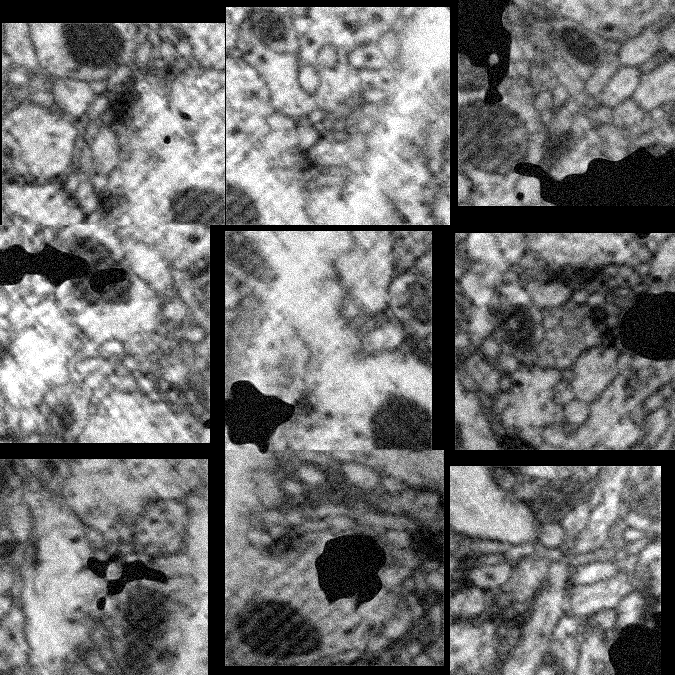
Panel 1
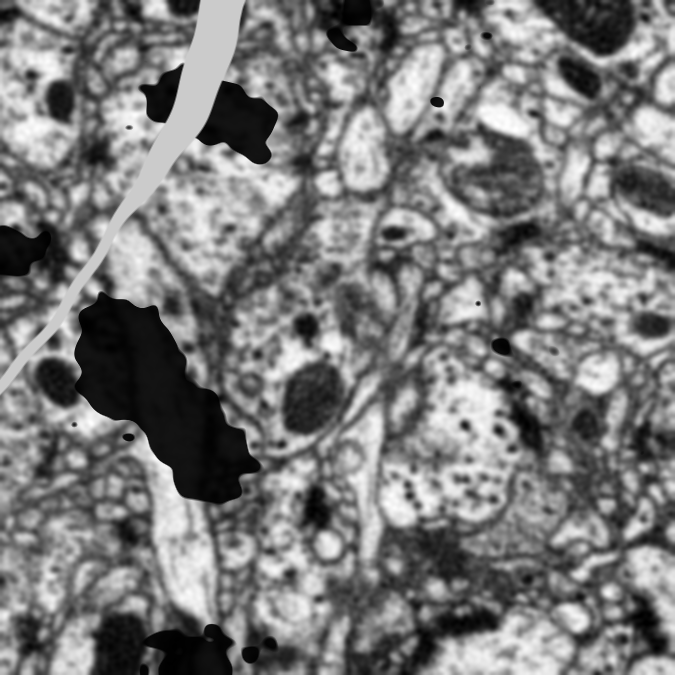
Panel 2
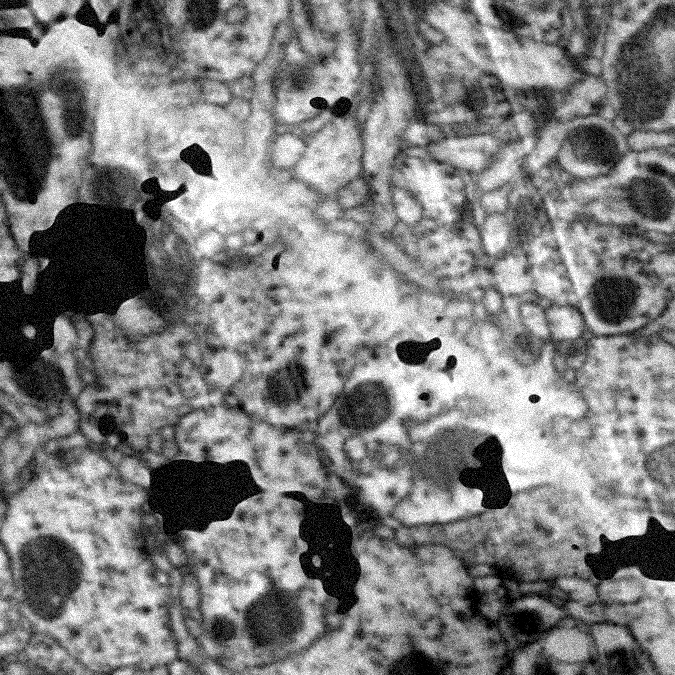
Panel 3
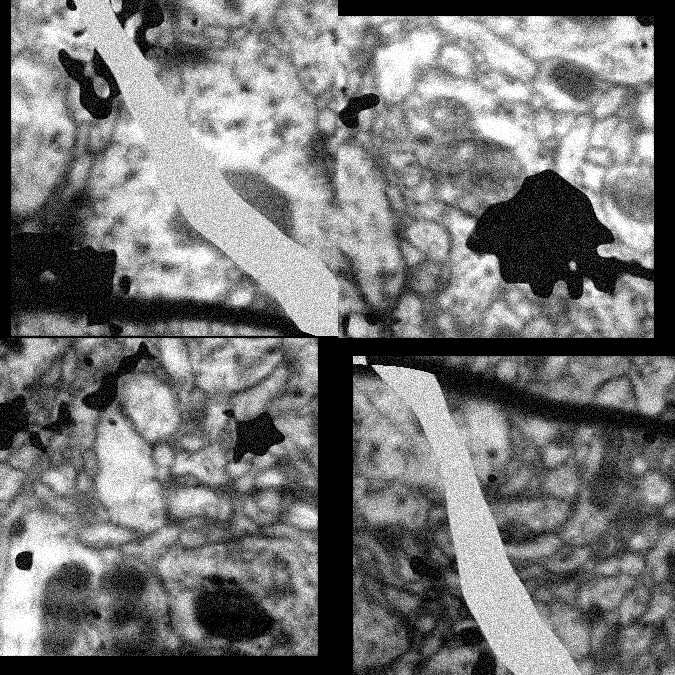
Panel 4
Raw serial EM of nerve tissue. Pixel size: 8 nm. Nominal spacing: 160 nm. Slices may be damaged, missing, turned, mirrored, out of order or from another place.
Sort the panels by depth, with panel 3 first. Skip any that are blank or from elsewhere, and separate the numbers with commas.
3, 2, 4, 1

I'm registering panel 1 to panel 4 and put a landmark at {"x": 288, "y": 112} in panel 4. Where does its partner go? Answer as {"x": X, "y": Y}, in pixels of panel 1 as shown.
{"x": 260, "y": 125}

